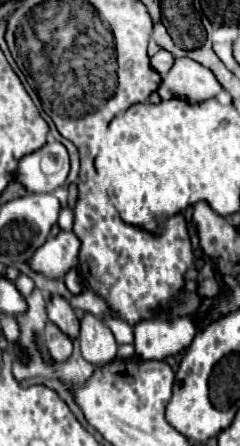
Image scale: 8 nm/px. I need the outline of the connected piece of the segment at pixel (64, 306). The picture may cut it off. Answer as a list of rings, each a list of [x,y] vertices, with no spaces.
[[[53,295],[47,299],[47,313],[49,319],[69,337],[69,339],[77,339],[79,337],[79,319],[73,313],[73,307],[69,305],[67,299]]]

